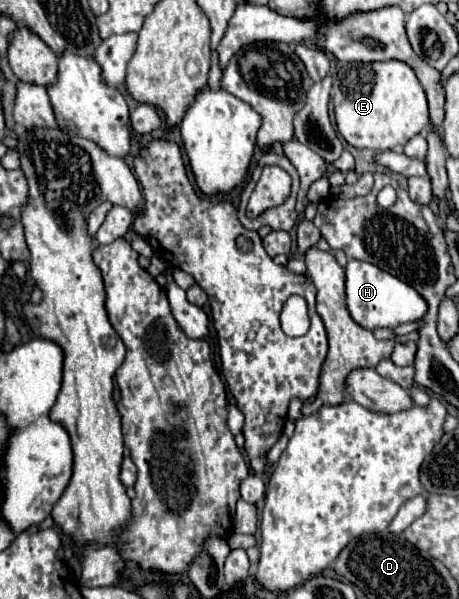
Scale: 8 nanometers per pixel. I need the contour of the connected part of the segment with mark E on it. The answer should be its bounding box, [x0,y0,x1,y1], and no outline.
[333,61,429,149]

